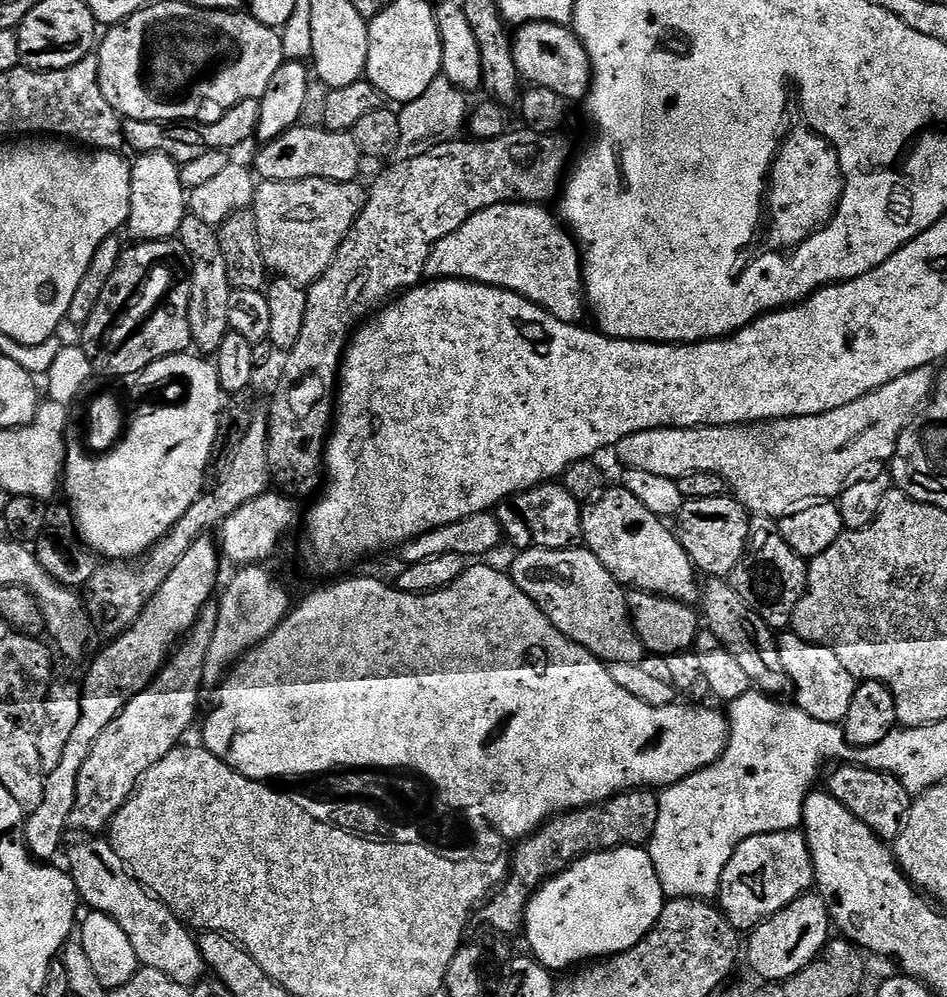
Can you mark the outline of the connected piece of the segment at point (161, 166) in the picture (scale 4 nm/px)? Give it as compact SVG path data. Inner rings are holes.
M145 152L135 159L131 161L130 214L126 232L136 242L173 239L186 215L186 189L180 177L180 165L161 152Z

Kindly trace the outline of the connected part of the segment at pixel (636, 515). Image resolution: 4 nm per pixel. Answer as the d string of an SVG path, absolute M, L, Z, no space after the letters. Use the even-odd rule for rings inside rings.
M623 486L610 488L596 500L598 502L593 508L590 506L584 508L582 540L588 551L598 558L598 562L602 562L602 566L606 566L606 570L610 570L610 574L616 577L621 586L642 592L653 592L656 596L668 596L689 606L695 605L701 599L702 584L701 581L696 581L698 579L696 568L684 547L680 545L675 531L669 525L667 528L664 525L667 523L661 517L646 510L646 506L642 506L642 502L638 502L638 498L634 498L634 494L630 494Z

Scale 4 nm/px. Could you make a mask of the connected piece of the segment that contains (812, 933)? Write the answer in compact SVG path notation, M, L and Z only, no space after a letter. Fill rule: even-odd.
M805 894L751 929L749 936L752 937L746 940L746 960L748 956L749 966L764 979L761 981L785 980L815 960L828 944L833 932L834 925L824 899L819 894Z

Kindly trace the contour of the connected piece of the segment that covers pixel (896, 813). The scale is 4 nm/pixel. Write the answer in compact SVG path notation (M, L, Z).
M845 763L837 768L840 769L826 784L828 793L838 798L838 802L842 802L842 806L846 806L846 810L850 810L850 814L861 820L875 836L879 836L885 842L895 841L906 822L913 801L913 797L904 789L902 782L898 782L898 778L888 772L858 768L855 764Z

